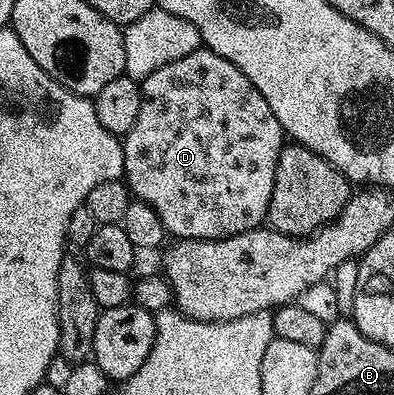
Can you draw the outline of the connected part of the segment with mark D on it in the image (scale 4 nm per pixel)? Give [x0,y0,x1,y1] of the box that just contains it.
[122,46,284,240]

